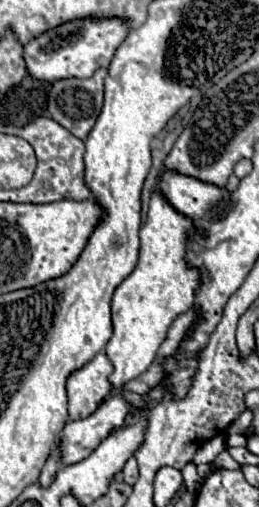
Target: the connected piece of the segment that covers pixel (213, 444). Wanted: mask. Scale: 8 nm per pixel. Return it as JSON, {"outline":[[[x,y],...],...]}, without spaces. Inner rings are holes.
{"outline":[[[225,433],[217,435],[217,437],[209,439],[209,441],[205,441],[205,443],[199,447],[193,463],[195,463],[195,465],[199,465],[199,463],[213,463],[213,459],[225,449],[225,445],[227,445],[227,443],[225,443]]]}

